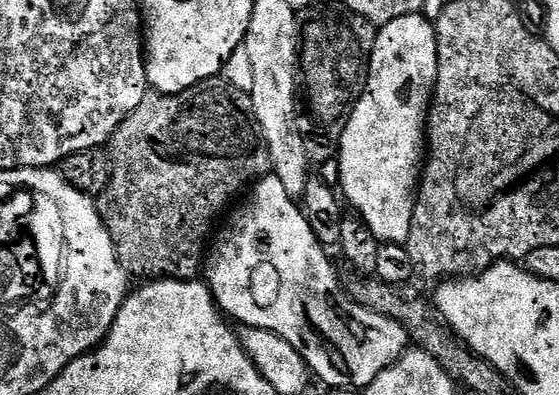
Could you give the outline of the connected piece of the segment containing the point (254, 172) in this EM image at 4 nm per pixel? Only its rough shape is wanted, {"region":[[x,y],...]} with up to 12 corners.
{"region":[[149,92],[100,219],[133,279],[195,279],[270,170],[251,93]]}

